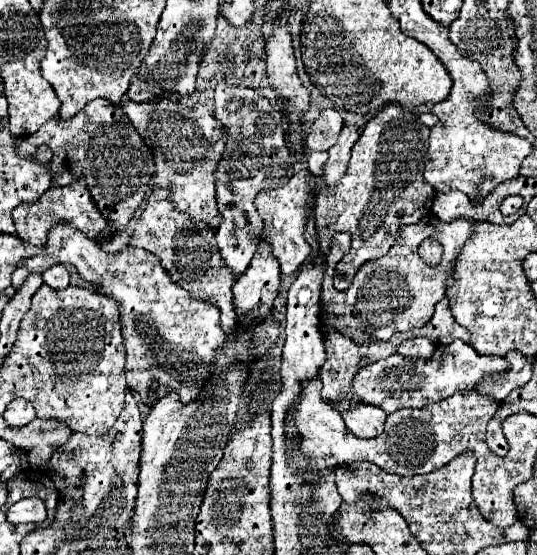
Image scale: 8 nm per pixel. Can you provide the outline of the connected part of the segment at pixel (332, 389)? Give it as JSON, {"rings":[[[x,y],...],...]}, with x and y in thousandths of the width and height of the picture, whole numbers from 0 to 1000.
{"rings":[[[620,598],[601,602],[601,613],[605,613],[605,631],[609,643],[605,654],[596,667],[596,679],[600,686],[598,715],[605,724],[628,724],[635,717],[642,717],[642,710],[654,703],[654,688],[665,674],[669,663],[691,656],[691,652],[702,652],[706,645],[721,645],[728,638],[739,634],[739,623],[762,609],[758,598],[747,598],[747,602],[732,602],[728,613],[721,616],[706,616],[706,613],[691,613],[691,616],[676,616],[676,620],[665,620],[657,609],[650,609],[646,602],[639,598]]]}

